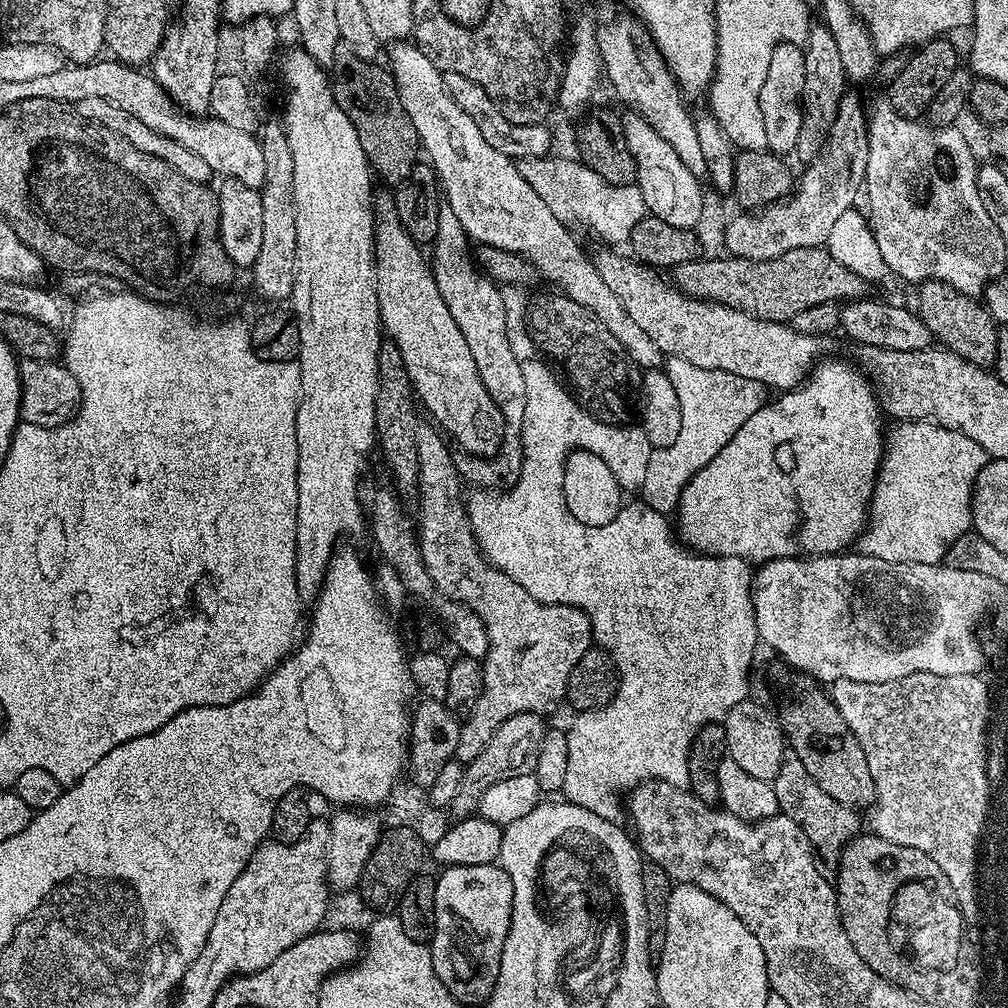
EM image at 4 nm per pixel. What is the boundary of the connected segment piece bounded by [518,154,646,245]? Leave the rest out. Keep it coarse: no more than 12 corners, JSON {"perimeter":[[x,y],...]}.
{"perimeter":[[579,159],[519,161],[559,220],[610,244],[646,214],[635,184],[598,178]]}

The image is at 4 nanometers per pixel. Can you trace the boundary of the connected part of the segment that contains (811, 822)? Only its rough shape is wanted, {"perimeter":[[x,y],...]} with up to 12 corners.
{"perimeter":[[785,755],[771,785],[831,881],[861,813]]}

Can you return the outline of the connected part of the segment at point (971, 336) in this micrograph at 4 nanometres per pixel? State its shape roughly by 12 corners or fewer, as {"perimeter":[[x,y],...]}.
{"perimeter":[[925,280],[918,315],[935,343],[978,368],[998,325],[979,299]]}

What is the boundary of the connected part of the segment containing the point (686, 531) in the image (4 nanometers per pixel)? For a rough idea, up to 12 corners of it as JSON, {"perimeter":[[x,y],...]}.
{"perimeter":[[824,358],[682,490],[691,551],[857,543],[884,455],[859,367]]}

